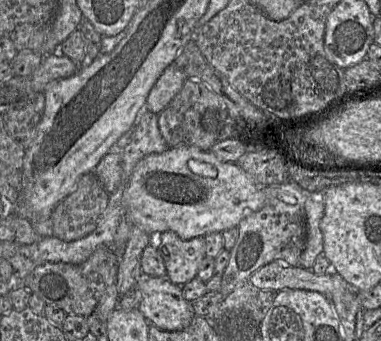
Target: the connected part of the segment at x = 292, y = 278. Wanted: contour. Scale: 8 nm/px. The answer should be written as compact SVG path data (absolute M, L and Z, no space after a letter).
M279 261L270 262L250 277L249 282L258 290L278 292L283 289L316 291L328 298L335 289L352 288L338 273L330 271L316 275L310 269L294 267Z

